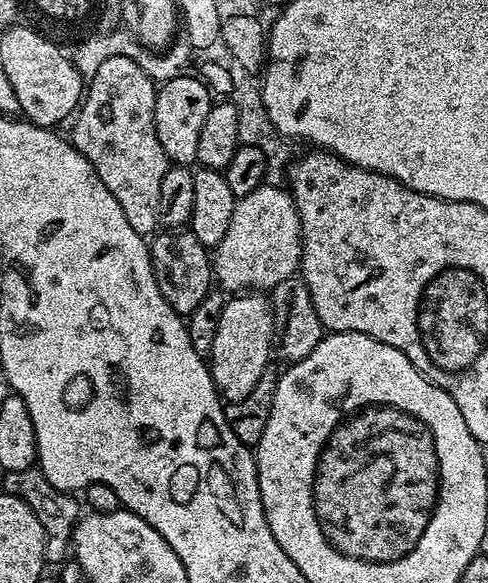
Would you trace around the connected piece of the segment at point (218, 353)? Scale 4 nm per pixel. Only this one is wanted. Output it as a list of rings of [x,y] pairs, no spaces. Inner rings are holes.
[[[240,292],[229,297],[222,308],[222,316],[218,320],[218,332],[214,332],[214,348],[210,355],[210,369],[212,379],[216,385],[216,391],[220,393],[225,403],[242,400],[242,396],[250,396],[254,384],[262,380],[262,372],[270,368],[270,362],[274,354],[274,335],[276,324],[272,321],[272,304],[263,293]]]

